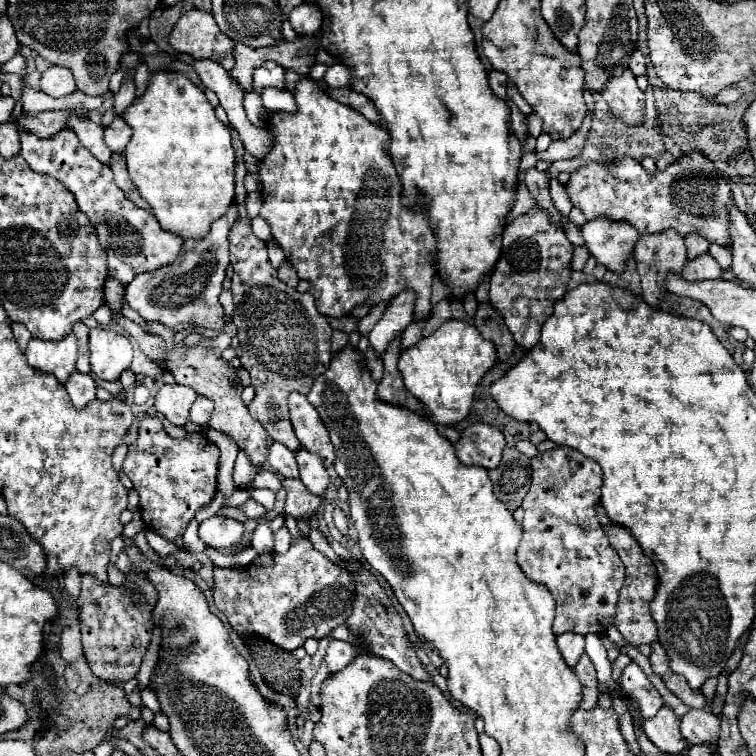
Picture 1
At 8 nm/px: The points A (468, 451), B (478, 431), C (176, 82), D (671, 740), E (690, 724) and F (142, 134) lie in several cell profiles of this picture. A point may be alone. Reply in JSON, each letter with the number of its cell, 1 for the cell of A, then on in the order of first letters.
{"A":1,"B":1,"C":2,"D":3,"E":4,"F":2}

